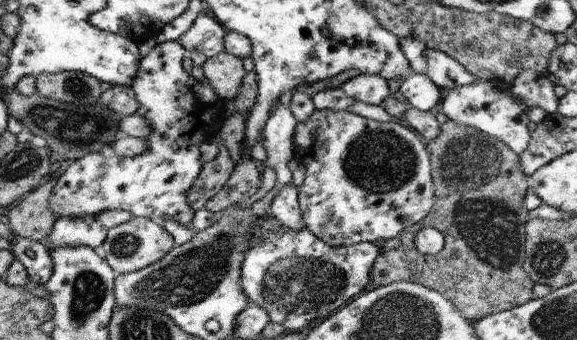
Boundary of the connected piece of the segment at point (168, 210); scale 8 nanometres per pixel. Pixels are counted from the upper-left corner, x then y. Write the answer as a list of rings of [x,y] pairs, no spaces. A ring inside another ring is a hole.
[[[177,41],[154,45],[151,51],[140,59],[137,74],[133,82],[129,84],[139,104],[135,114],[148,121],[150,133],[142,138],[147,144],[147,150],[131,158],[117,157],[102,152],[87,153],[75,159],[72,164],[68,164],[63,173],[56,174],[57,180],[55,180],[55,186],[47,202],[49,210],[55,216],[59,218],[79,216],[81,218],[81,216],[99,214],[103,210],[123,210],[132,217],[145,217],[158,224],[161,224],[163,220],[175,220],[187,230],[195,231],[195,228],[191,226],[194,211],[185,202],[185,195],[201,170],[199,145],[208,142],[211,135],[219,129],[225,118],[223,110],[226,101],[214,93],[209,83],[195,80],[181,67],[182,53],[180,51],[181,44]]]

